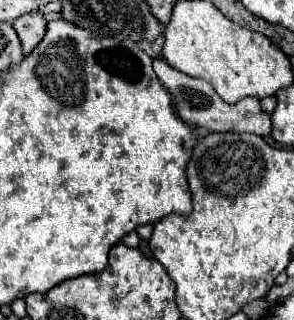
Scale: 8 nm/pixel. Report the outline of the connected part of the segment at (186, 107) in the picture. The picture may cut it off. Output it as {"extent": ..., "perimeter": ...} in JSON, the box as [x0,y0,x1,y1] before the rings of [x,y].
{"extent":[153,59,271,135],"perimeter":[[[155,59],[153,61],[153,69],[161,81],[161,85],[171,93],[173,97],[173,109],[179,115],[181,121],[185,121],[187,125],[193,127],[203,127],[207,131],[245,131],[245,133],[255,133],[255,135],[269,135],[271,133],[271,119],[265,111],[261,111],[259,99],[247,97],[235,105],[225,103],[215,89],[197,77],[189,77],[177,69],[173,69],[167,61],[163,59]]]}

